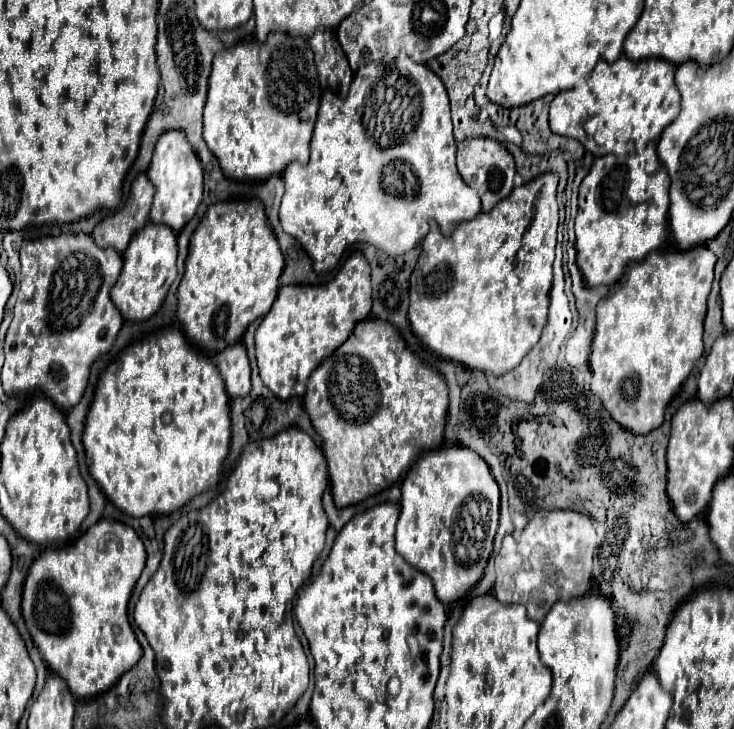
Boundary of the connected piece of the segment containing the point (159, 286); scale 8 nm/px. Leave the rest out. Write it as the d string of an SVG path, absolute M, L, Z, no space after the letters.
M147 223L131 239L123 253L123 271L111 289L111 299L125 321L147 321L163 303L171 283L177 277L177 243L169 227Z

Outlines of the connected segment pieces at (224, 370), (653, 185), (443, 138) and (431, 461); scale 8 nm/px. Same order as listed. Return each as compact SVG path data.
M243 343L225 347L219 353L217 367L225 379L225 389L231 399L243 397L251 389L251 367Z
M655 145L631 155L603 155L595 159L591 171L579 187L579 213L575 219L575 247L577 267L583 279L591 285L613 285L631 261L643 261L645 255L667 239L667 211L669 211L669 175L655 155Z
M403 53L397 55L389 63L373 61L373 63L367 63L363 67L359 67L359 71L355 73L347 93L331 91L331 89L327 89L323 93L317 123L315 123L315 131L313 131L313 139L311 139L311 159L309 159L307 165L303 165L303 163L289 163L287 165L287 169L285 169L285 195L283 195L281 207L279 207L279 217L281 217L283 229L291 237L295 237L303 245L303 249L311 255L313 269L317 273L333 269L339 263L343 251L353 243L359 243L359 241L361 243L371 243L371 245L375 245L377 249L381 249L389 255L403 255L405 251L411 251L417 243L421 243L423 237L429 233L429 219L437 219L441 231L445 235L451 235L451 231L455 231L455 227L459 223L473 219L477 213L481 213L481 199L479 199L477 191L471 189L461 179L461 175L457 171L457 165L455 165L453 125L451 125L449 99L447 99L447 91L443 87L443 81L427 65L415 63L411 57L407 57Z
M453 445L453 447L439 447L435 451L423 453L417 459L417 463L409 469L409 473L405 475L401 491L403 491L401 517L397 521L395 547L409 565L413 565L415 569L431 577L435 595L439 597L443 605L449 605L461 599L483 577L487 559L493 549L497 521L499 521L499 487L487 463L475 451L461 447L461 445Z

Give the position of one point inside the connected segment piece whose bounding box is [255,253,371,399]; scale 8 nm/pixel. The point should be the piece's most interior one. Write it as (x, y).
(307, 323)

